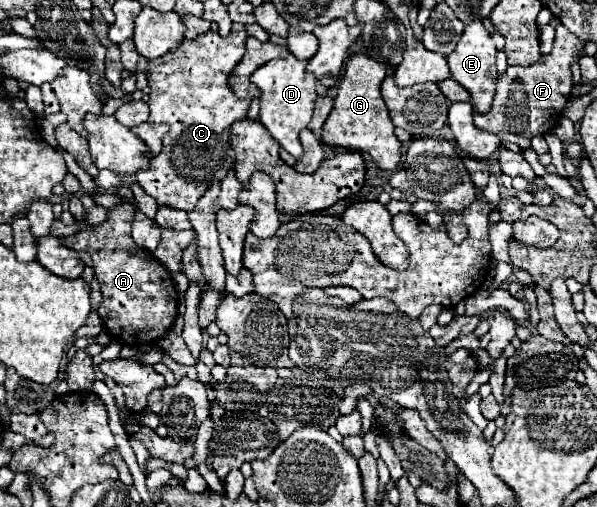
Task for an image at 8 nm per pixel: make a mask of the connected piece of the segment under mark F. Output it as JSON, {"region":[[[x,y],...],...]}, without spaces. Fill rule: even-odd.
{"region":[[[563,24],[555,28],[555,42],[553,50],[545,54],[533,66],[508,66],[497,80],[495,100],[491,110],[485,114],[473,112],[475,126],[487,132],[493,132],[501,138],[501,142],[519,144],[523,150],[531,144],[531,138],[537,134],[547,134],[555,128],[557,118],[563,114],[563,108],[569,100],[573,90],[573,74],[571,74],[571,60],[577,50],[581,50],[581,42],[573,36]]]}

